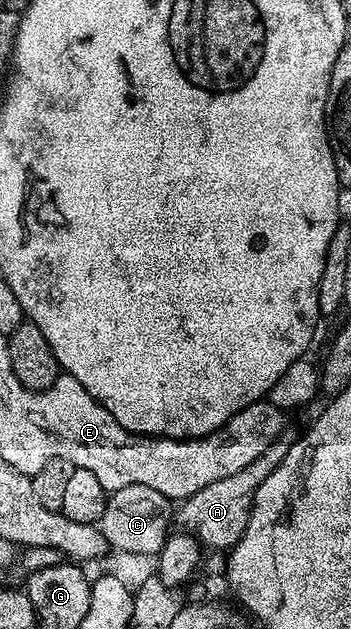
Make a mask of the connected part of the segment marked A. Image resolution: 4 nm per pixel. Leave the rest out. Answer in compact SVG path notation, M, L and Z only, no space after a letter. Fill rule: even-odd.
M291 430L284 431L278 440L274 440L261 454L261 458L253 458L245 470L237 470L237 474L229 474L229 478L221 478L221 482L213 482L205 486L205 490L197 490L188 500L182 501L174 509L173 520L176 525L180 524L184 533L190 534L199 541L204 549L215 548L211 550L230 550L235 547L236 542L245 534L245 526L249 522L249 514L253 506L253 498L257 494L257 488L269 474L285 458L285 454L291 448L297 439L296 433Z

